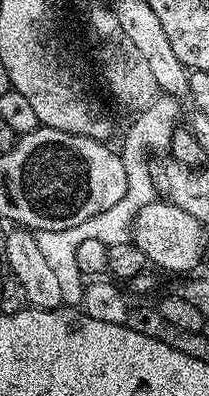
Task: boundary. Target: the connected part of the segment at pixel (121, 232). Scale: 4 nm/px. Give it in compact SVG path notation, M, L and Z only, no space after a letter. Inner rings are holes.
M161 93L151 106L146 107L134 118L137 120L133 123L133 144L123 151L127 171L127 191L117 205L91 217L90 220L83 221L82 224L72 226L71 229L63 229L59 232L36 232L39 250L47 260L47 265L55 269L55 277L59 277L59 289L63 289L66 304L77 305L81 302L83 276L79 265L75 265L75 252L79 249L79 244L90 239L98 239L107 244L126 242L130 238L133 219L139 213L139 209L143 209L143 205L151 205L158 198L159 188L153 182L153 171L145 158L148 157L149 151L168 152L169 138L182 122L181 103L182 100L178 96L172 93Z

